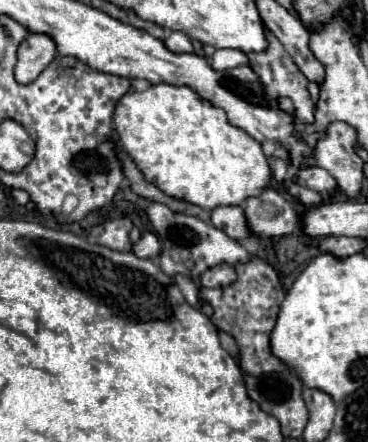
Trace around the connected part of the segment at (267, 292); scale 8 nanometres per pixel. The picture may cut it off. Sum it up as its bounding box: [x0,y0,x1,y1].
[199,258,287,374]

